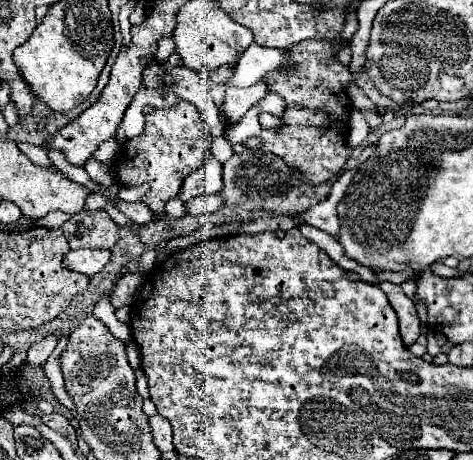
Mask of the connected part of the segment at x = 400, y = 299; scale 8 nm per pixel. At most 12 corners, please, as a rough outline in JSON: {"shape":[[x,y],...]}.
{"shape":[[381,283],[399,319],[399,333],[409,347],[421,335],[413,301],[399,285]]}

